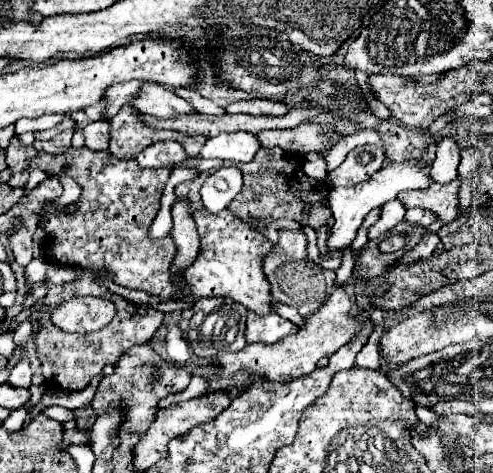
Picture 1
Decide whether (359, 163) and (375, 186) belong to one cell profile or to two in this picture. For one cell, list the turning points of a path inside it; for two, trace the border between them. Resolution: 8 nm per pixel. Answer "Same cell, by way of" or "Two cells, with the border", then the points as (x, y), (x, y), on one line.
Two cells, with the border (329, 186), (349, 187), (365, 182), (365, 180), (369, 180), (370, 175), (380, 171), (387, 162)

